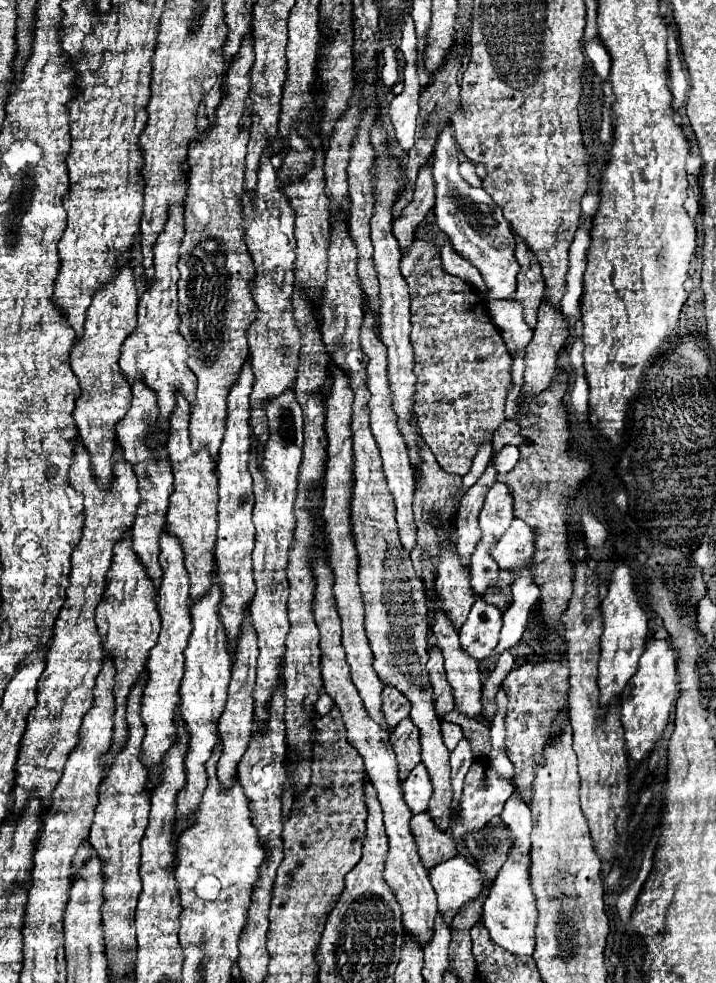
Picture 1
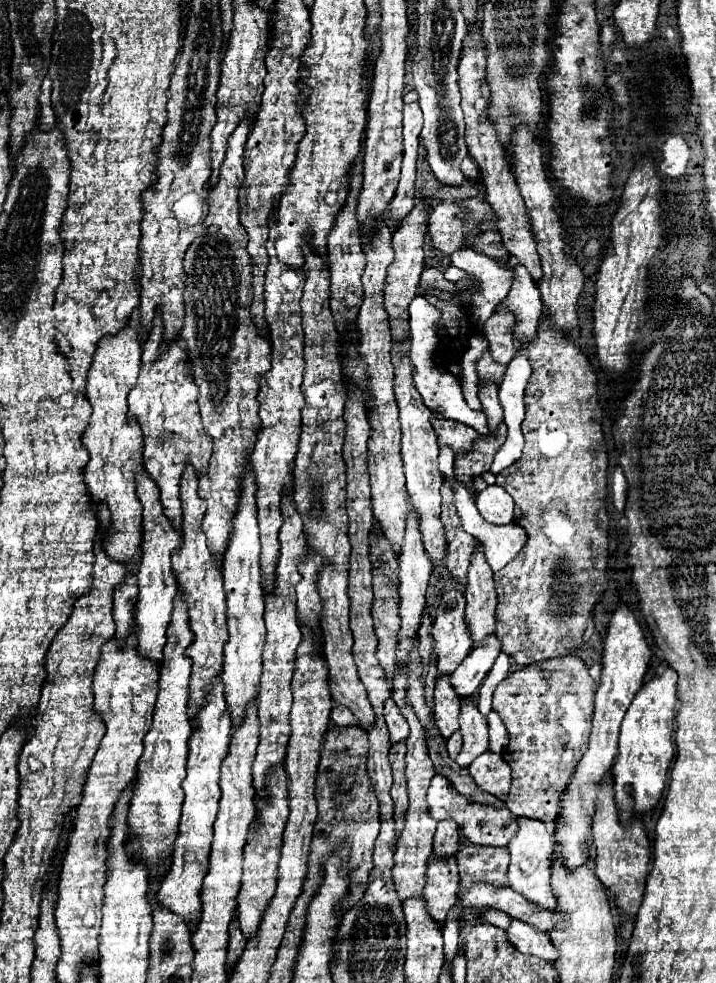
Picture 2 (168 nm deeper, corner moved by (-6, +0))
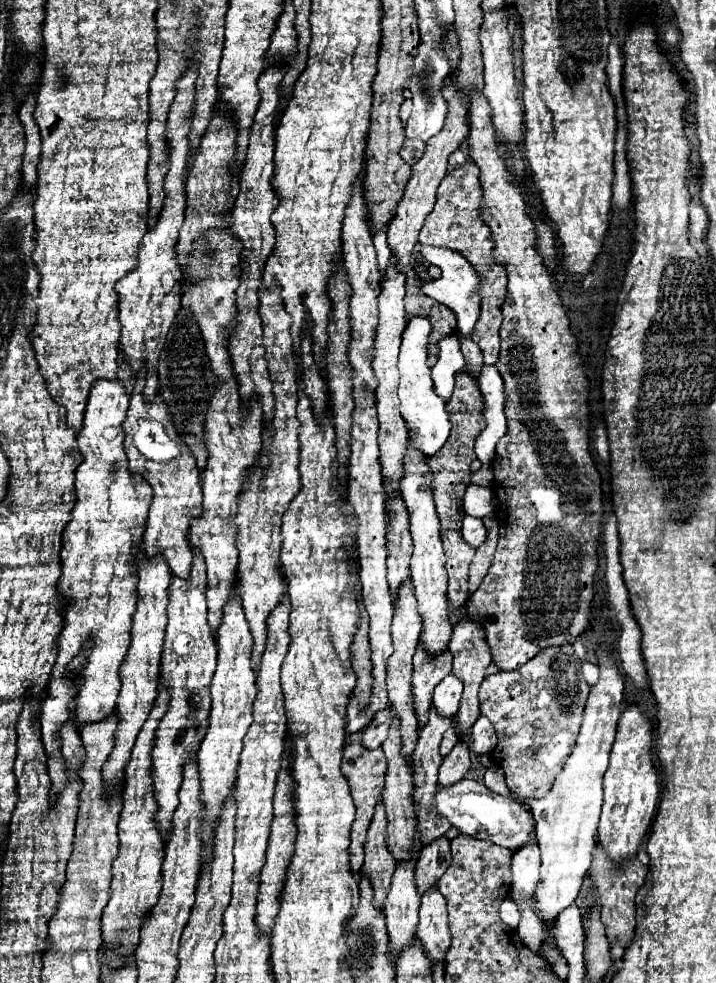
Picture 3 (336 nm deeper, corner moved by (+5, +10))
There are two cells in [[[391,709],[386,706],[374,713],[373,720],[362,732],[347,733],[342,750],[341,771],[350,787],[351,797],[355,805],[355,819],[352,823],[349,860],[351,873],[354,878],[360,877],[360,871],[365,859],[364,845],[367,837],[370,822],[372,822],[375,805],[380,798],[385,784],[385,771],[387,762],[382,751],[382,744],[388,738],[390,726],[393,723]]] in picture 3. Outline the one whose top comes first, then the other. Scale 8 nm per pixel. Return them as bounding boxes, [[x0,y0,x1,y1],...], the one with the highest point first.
[[361,706,393,750],[341,732,387,878]]

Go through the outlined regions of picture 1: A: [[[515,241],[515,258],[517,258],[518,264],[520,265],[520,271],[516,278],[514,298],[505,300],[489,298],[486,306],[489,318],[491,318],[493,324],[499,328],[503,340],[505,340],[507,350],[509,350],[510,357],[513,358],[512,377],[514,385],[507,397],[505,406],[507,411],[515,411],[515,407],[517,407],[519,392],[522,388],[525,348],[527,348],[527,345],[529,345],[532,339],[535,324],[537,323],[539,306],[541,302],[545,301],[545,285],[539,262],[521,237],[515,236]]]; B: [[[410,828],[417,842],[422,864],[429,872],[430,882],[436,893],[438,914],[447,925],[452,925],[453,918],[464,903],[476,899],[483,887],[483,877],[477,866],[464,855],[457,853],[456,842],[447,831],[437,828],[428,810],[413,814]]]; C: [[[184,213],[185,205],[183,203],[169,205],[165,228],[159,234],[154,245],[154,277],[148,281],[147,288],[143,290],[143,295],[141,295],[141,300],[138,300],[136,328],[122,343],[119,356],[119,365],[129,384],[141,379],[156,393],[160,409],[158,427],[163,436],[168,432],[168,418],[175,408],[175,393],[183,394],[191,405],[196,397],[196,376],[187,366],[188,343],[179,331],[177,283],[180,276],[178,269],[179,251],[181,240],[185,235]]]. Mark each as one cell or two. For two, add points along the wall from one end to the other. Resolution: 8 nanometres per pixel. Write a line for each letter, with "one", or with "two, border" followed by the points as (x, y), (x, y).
A: two, border (514, 297), (522, 308), (524, 322), (533, 328)
B: two, border (456, 853), (441, 861), (427, 869)
C: one

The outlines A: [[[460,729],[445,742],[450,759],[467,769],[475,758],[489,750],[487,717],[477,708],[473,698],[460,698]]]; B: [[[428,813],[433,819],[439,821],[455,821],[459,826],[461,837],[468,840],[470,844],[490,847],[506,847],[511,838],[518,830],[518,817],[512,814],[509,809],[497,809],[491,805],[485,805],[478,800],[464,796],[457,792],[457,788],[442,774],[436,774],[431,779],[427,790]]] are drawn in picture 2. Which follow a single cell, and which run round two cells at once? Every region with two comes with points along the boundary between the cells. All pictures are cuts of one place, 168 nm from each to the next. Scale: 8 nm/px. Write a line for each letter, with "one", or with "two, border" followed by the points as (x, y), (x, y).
A: two, border (459, 730), (461, 748), (455, 759)
B: one

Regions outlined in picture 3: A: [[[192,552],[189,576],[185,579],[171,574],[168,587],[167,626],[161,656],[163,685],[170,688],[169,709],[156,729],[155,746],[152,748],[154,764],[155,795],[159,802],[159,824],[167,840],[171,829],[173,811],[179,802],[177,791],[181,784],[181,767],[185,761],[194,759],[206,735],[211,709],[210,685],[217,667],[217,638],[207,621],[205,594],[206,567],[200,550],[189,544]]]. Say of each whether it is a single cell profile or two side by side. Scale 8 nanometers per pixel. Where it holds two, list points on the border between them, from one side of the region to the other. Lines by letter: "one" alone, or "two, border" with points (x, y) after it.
A: one

